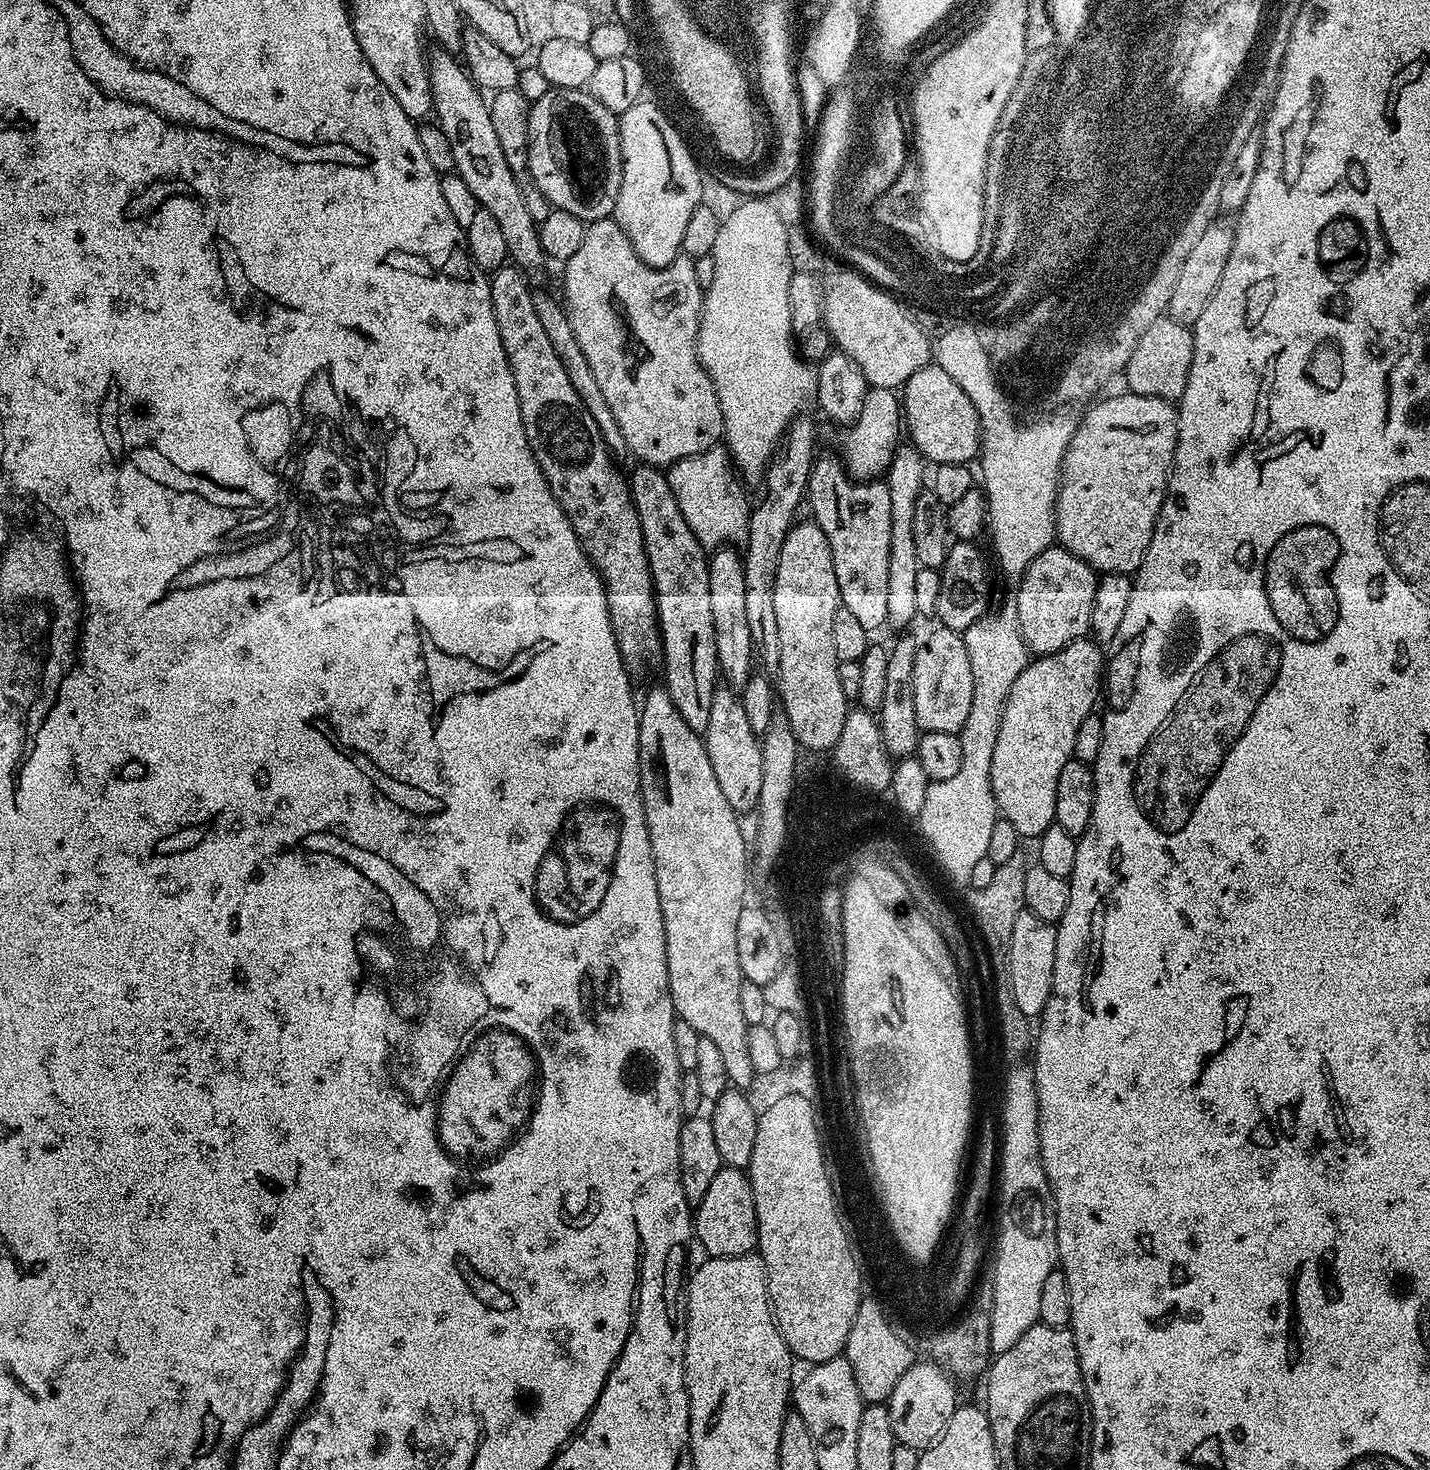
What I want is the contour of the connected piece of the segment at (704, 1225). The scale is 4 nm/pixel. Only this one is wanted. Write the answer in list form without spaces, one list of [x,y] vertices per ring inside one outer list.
[[[721,1166],[714,1174],[702,1202],[694,1208],[694,1236],[709,1257],[747,1256],[757,1251],[756,1207],[745,1169]]]

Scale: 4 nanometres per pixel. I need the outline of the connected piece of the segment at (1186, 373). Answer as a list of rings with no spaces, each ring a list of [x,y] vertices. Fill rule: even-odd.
[[[1165,314],[1151,323],[1138,346],[1131,355],[1129,364],[1122,373],[1122,380],[1125,380],[1127,391],[1134,394],[1142,394],[1150,398],[1162,398],[1179,402],[1186,390],[1186,382],[1190,378],[1190,362],[1194,354],[1194,338],[1192,328],[1187,324],[1176,321],[1174,317]]]

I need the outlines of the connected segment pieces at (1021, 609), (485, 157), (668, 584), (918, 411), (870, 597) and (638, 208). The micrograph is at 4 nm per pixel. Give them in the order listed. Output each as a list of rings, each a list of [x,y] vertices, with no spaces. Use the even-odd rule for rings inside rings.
[[[1059,546],[1042,550],[1019,577],[1014,603],[1018,626],[1029,653],[1049,656],[1070,642],[1085,639],[1090,632],[1090,614],[1094,614],[1094,590],[1098,573],[1082,558]]]
[[[436,50],[436,53],[431,53],[428,69],[434,120],[446,134],[450,150],[454,150],[455,171],[466,182],[479,207],[490,210],[490,214],[497,219],[502,235],[506,237],[511,263],[521,270],[542,267],[546,264],[546,257],[540,241],[540,229],[530,216],[526,198],[522,198],[522,190],[518,190],[518,182],[514,182],[510,166],[506,166],[506,154],[502,154],[494,122],[490,122],[489,101],[485,93],[468,75],[465,65],[451,52]]]
[[[641,463],[640,468],[630,472],[630,491],[636,513],[642,526],[642,538],[648,555],[648,565],[652,574],[652,588],[656,591],[656,614],[662,641],[662,665],[664,664],[663,687],[667,688],[678,714],[682,714],[690,730],[703,734],[710,722],[710,704],[718,687],[718,665],[714,646],[714,613],[710,610],[710,570],[709,553],[694,538],[694,530],[686,524],[682,510],[678,510],[678,498],[670,490],[667,471],[655,464]]]
[[[929,362],[922,370],[914,370],[904,383],[902,424],[910,443],[933,465],[968,464],[980,455],[978,410],[974,410],[974,402],[966,398],[962,386],[935,362]]]
[[[821,455],[813,463],[808,479],[807,507],[812,507],[811,519],[826,534],[830,542],[830,554],[834,562],[834,574],[838,578],[840,602],[843,608],[854,614],[855,620],[866,626],[869,634],[876,634],[888,623],[886,604],[890,583],[890,490],[883,479],[857,480],[853,478],[839,455]]]
[[[634,105],[618,116],[624,165],[614,219],[618,226],[622,226],[626,238],[630,238],[630,246],[634,246],[638,258],[642,258],[642,262],[646,262],[651,268],[670,266],[670,262],[681,255],[682,234],[690,223],[690,214],[694,214],[701,203],[702,196],[700,176],[693,167],[692,160],[688,159],[684,145],[677,140],[676,133],[668,127],[668,121],[660,116],[661,112],[658,106]]]

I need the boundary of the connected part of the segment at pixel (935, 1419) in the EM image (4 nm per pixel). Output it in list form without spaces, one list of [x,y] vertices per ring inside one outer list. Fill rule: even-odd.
[[[913,1362],[906,1374],[898,1378],[898,1386],[894,1386],[886,1402],[896,1442],[917,1450],[929,1448],[944,1433],[958,1406],[955,1384],[957,1381],[937,1363],[925,1363]]]

